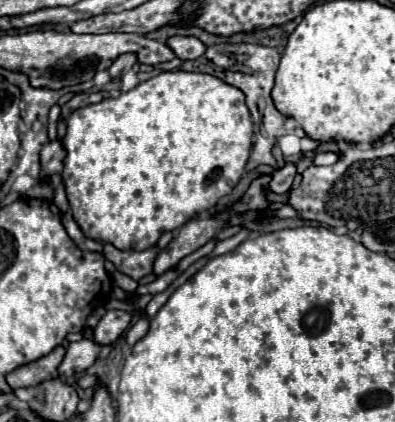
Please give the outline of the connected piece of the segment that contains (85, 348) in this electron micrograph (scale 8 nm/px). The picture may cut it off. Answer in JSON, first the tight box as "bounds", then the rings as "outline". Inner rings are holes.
{"bounds":[54,339,100,379],"outline":[[[82,339],[82,341],[70,343],[70,347],[66,349],[66,355],[64,355],[64,361],[60,363],[54,377],[68,379],[74,373],[88,369],[96,361],[98,351],[100,351],[100,345],[96,345],[92,339]]]}

